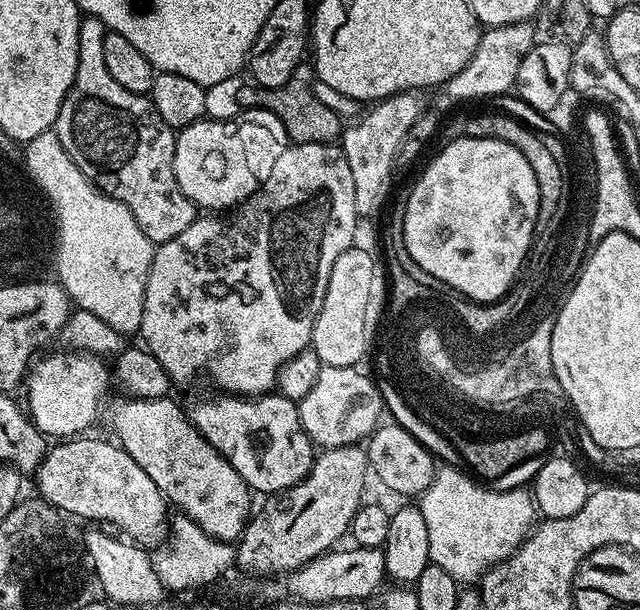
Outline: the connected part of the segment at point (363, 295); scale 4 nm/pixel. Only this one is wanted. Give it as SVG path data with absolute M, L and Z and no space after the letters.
M353 245L344 251L334 261L334 269L330 269L330 281L326 285L326 297L322 301L322 309L314 321L314 333L310 347L316 351L323 366L342 365L355 367L360 358L373 346L378 335L378 328L382 323L382 312L386 307L386 271L381 260L372 256L371 250L359 245Z

